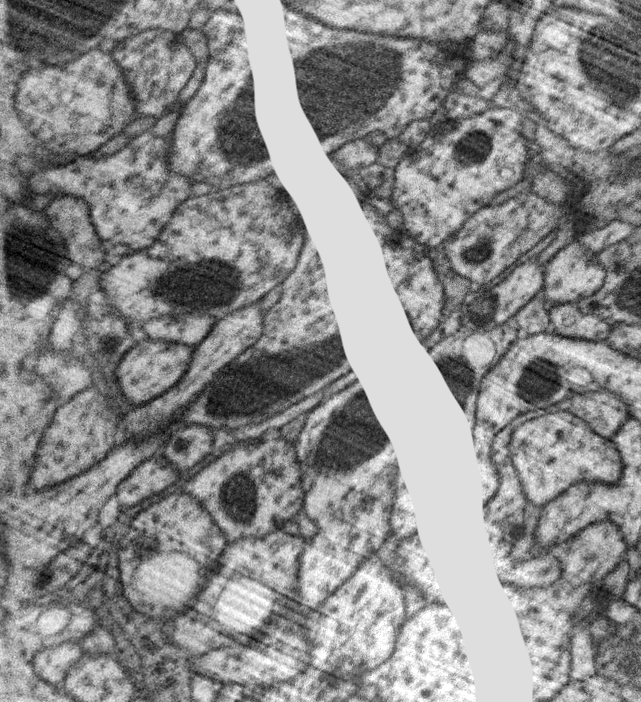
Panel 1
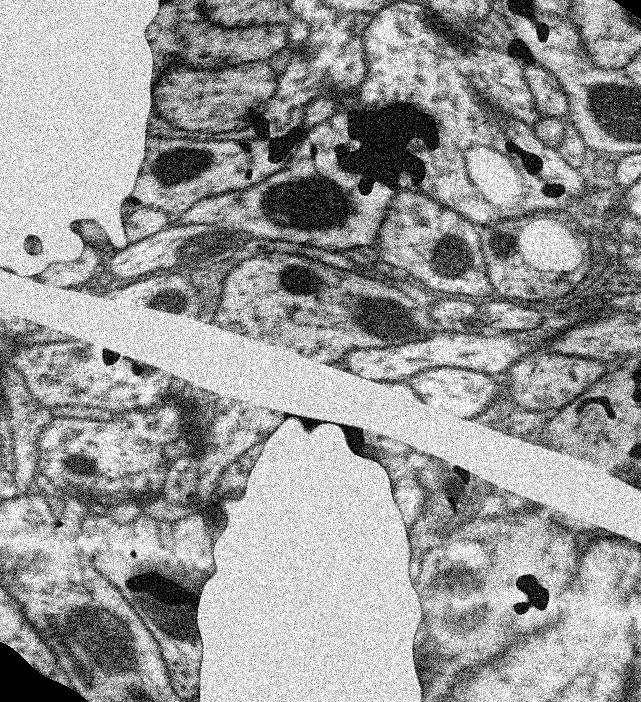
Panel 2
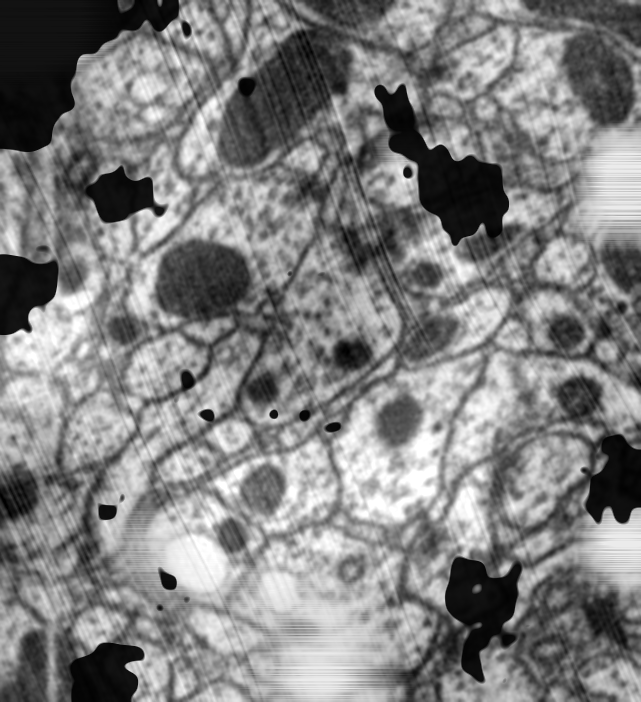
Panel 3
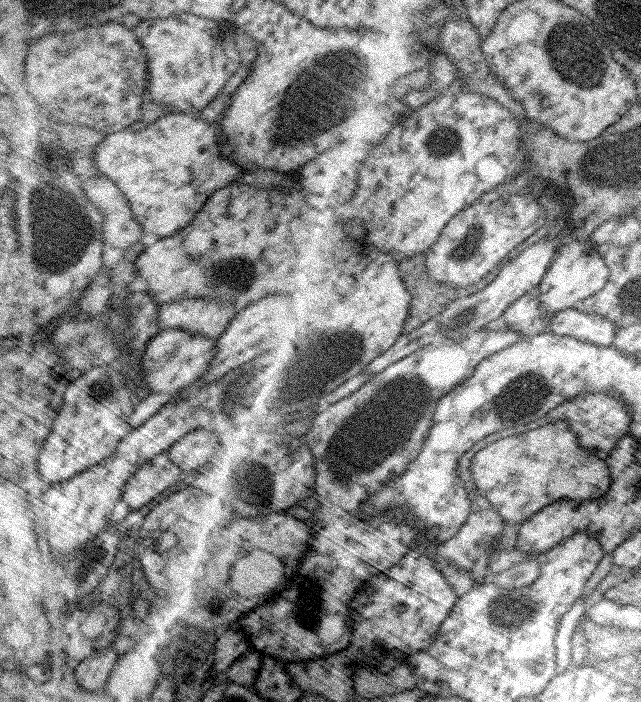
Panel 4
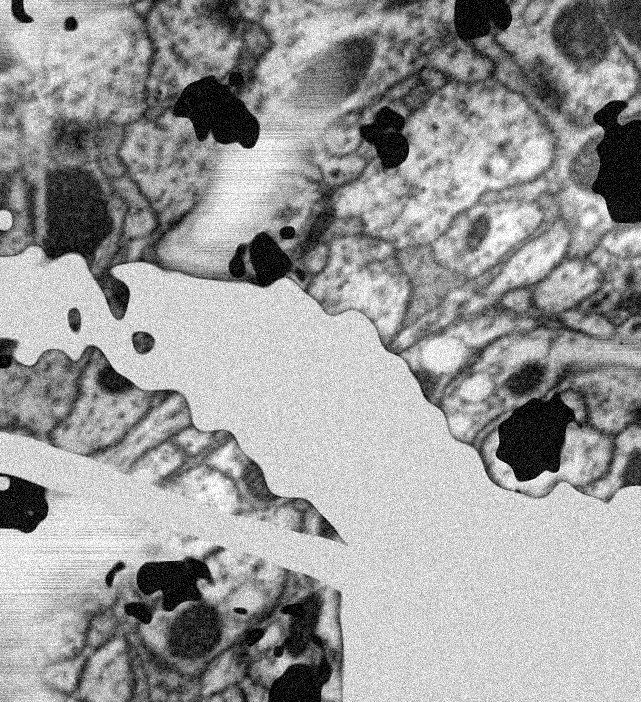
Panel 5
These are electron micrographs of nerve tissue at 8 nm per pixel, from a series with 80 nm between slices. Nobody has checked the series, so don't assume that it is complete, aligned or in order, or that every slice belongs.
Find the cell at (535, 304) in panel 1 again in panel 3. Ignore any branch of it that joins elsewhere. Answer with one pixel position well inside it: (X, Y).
(516, 337)

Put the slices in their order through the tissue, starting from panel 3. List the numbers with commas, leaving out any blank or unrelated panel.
3, 2, 1, 4, 5

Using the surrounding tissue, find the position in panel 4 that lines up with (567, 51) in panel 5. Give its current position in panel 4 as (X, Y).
(561, 66)

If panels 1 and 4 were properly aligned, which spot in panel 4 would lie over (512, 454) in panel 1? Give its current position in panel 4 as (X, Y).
(481, 477)

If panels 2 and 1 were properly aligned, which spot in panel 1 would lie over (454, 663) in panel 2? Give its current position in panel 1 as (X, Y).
(1, 220)

